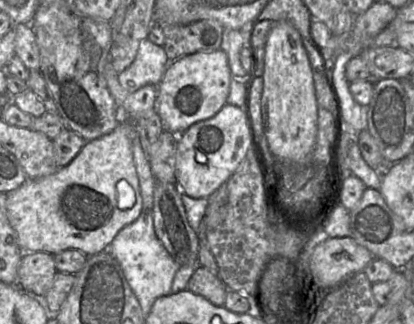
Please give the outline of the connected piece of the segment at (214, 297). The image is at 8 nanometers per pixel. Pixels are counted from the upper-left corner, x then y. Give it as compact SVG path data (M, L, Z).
M199 266L190 278L187 289L201 295L216 306L224 306L228 288L217 273Z

